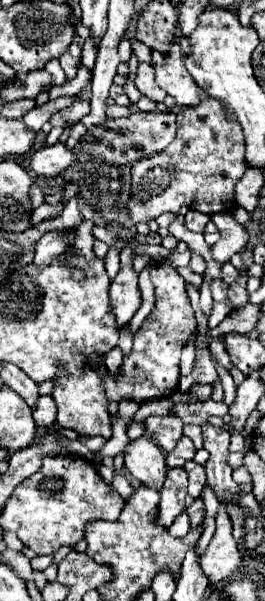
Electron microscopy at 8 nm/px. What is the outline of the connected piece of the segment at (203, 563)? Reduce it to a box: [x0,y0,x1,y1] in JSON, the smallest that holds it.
[200,505,242,585]

